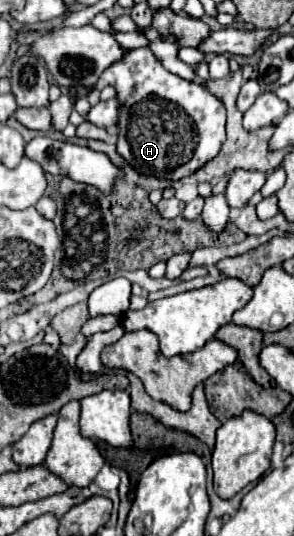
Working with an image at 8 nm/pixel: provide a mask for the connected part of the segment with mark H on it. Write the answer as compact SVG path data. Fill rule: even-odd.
M149 47L125 49L123 57L113 65L109 65L99 77L99 89L103 89L105 85L113 85L117 89L117 99L121 103L121 115L117 123L119 127L117 151L143 175L155 175L169 181L181 179L197 171L201 163L213 159L213 155L217 155L217 149L221 149L221 143L225 143L225 105L217 97L209 95L209 91L201 83L185 81L179 75L169 73L155 59ZM181 109L193 119L195 131L193 131L193 123L189 123L189 119L181 115Z

